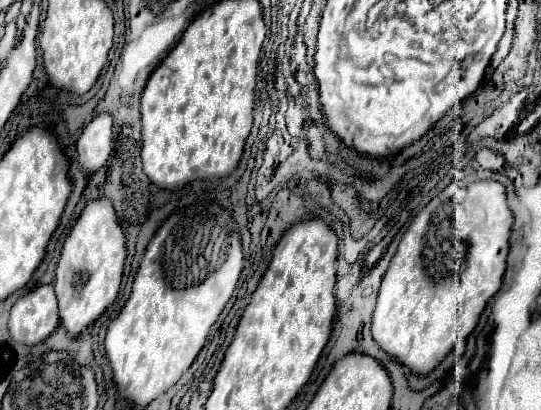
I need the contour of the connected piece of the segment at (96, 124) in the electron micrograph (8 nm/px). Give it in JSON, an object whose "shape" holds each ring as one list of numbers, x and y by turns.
{"shape":[[99,113,83,127,83,133,77,141,77,159,81,169,95,173,101,169,111,155,113,133,111,133,111,113]]}

